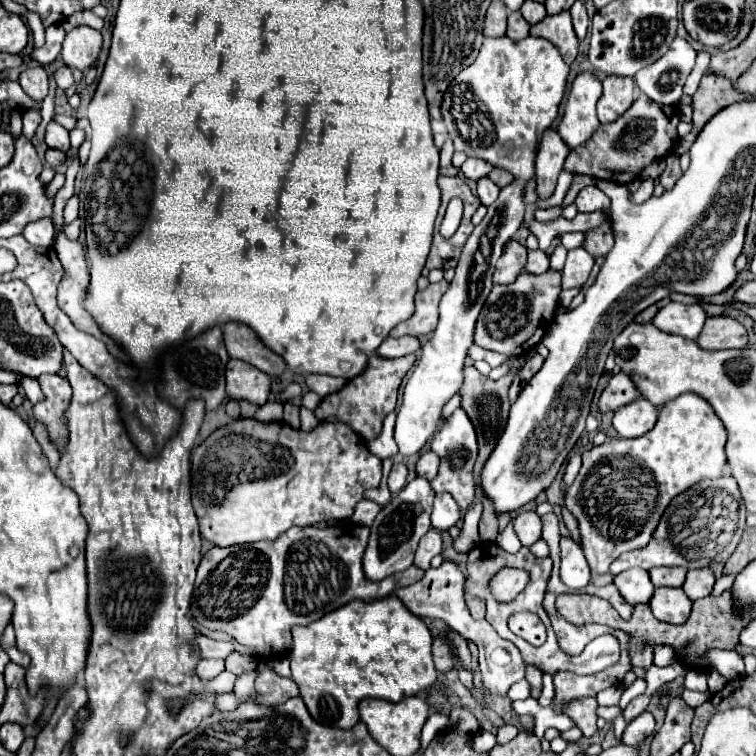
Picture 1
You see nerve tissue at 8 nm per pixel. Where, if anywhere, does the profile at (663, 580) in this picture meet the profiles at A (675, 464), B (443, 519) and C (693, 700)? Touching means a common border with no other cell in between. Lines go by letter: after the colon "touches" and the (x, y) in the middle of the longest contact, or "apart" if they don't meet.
A: apart
B: apart
C: apart

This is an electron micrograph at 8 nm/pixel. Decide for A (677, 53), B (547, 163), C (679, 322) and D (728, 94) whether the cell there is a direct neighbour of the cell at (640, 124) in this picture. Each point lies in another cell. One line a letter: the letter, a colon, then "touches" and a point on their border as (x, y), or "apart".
A: touches (655, 101)
B: touches (565, 159)
C: apart
D: touches (675, 146)

